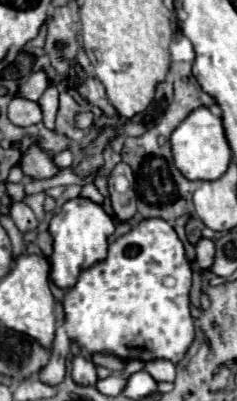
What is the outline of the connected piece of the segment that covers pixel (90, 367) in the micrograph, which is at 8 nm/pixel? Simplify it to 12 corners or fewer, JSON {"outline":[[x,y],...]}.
{"outline":[[74,357],[72,379],[94,385],[96,365],[88,357]]}

